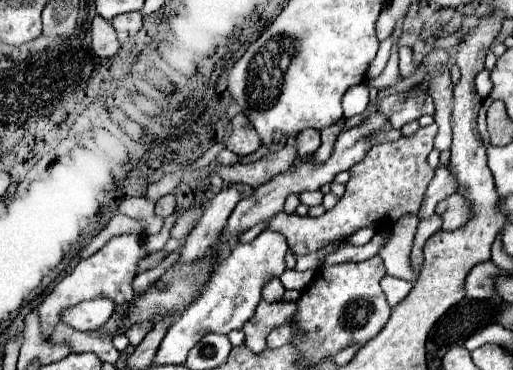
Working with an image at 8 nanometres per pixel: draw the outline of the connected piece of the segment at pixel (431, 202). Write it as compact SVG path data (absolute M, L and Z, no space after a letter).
M448 166L444 168L436 168L436 174L426 190L426 196L424 196L424 202L422 202L422 208L418 212L418 218L424 220L424 218L430 218L438 206L438 202L442 202L444 198L452 196L456 192L456 184L454 184L454 178L452 174L448 172Z

